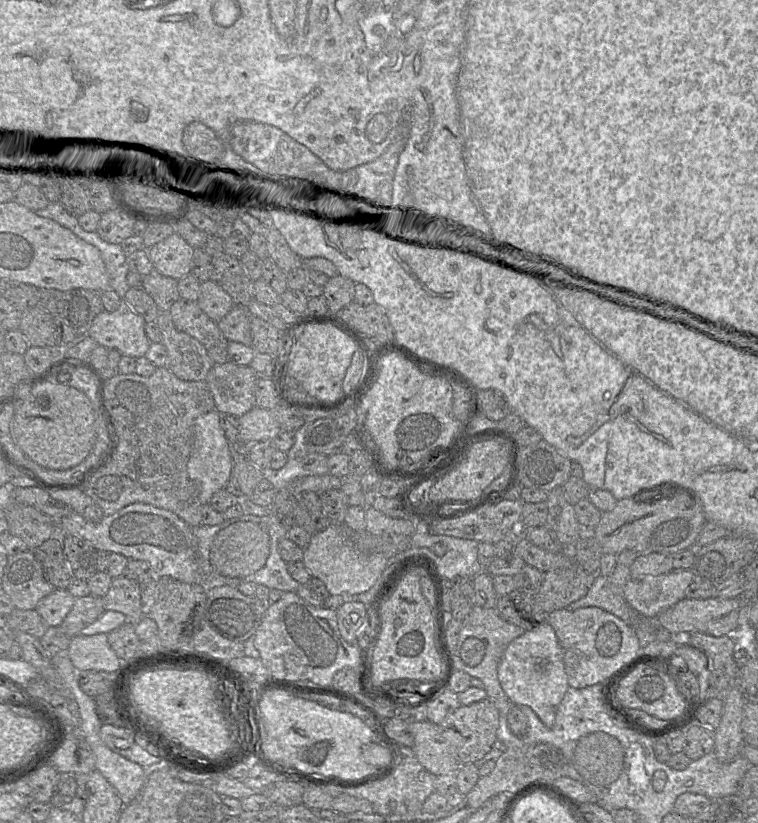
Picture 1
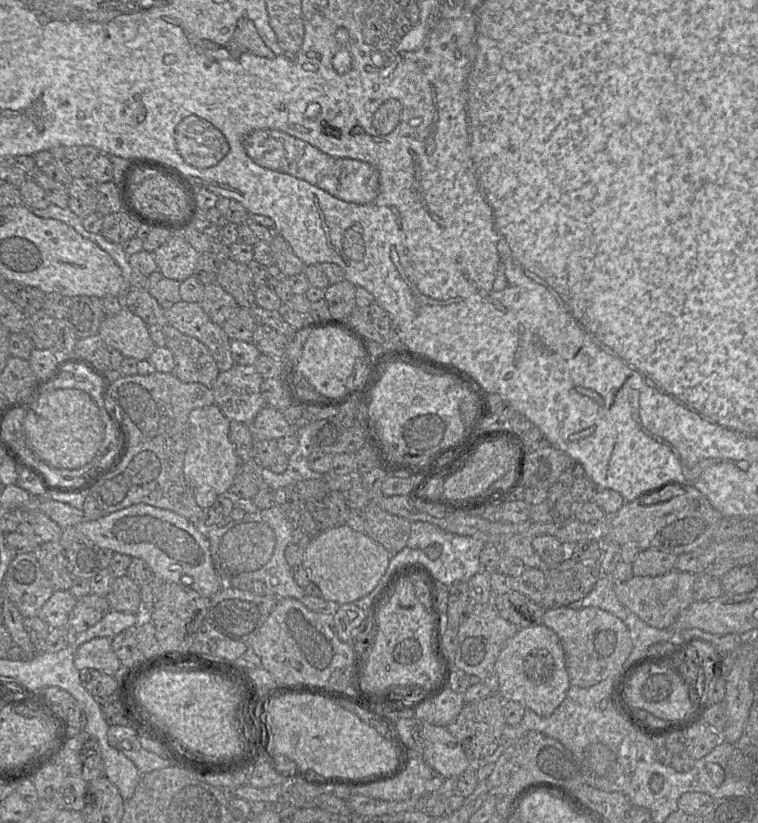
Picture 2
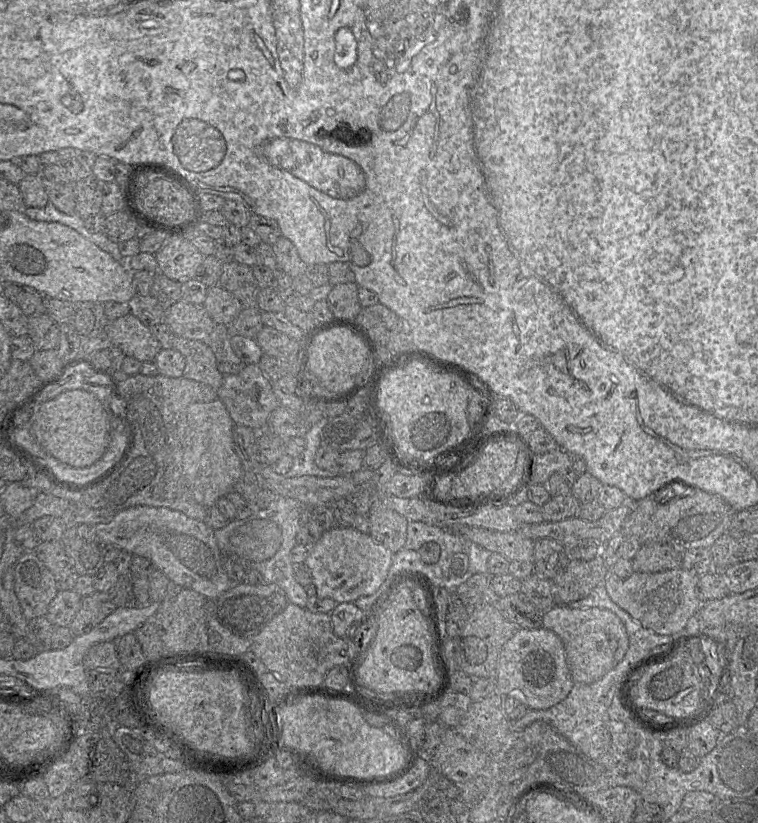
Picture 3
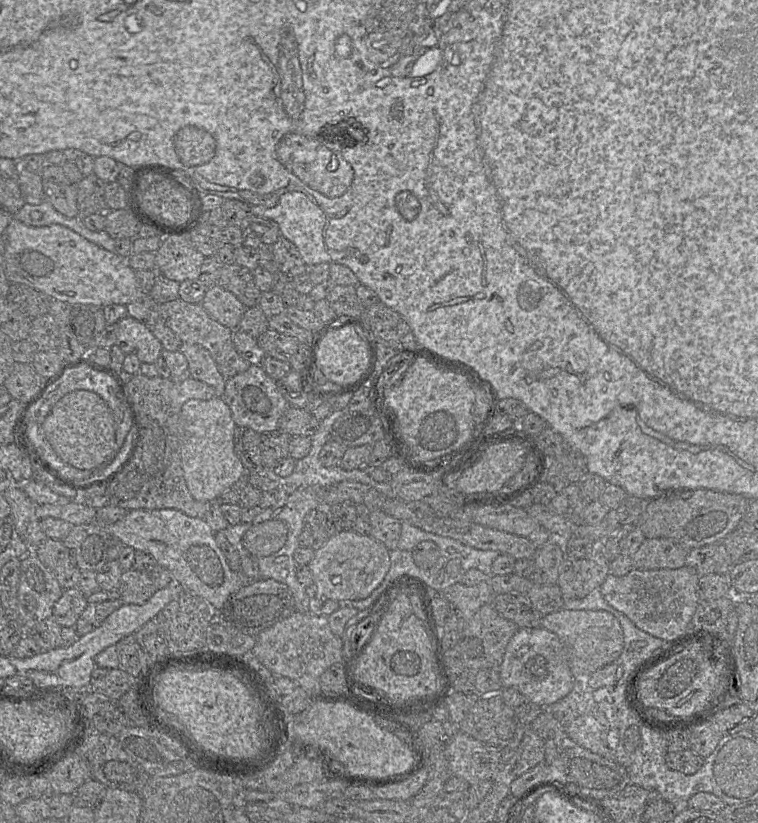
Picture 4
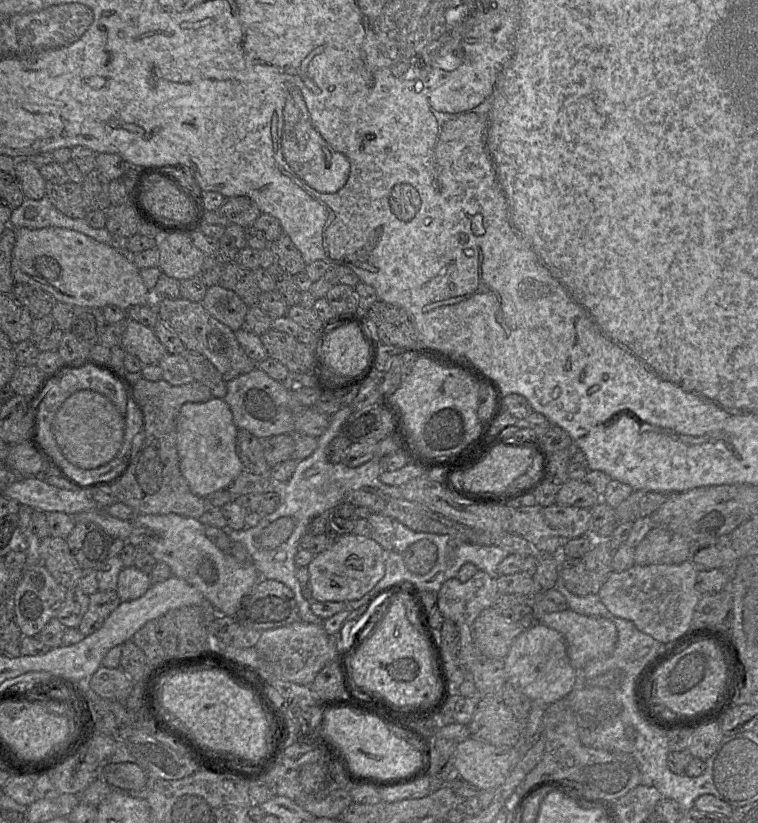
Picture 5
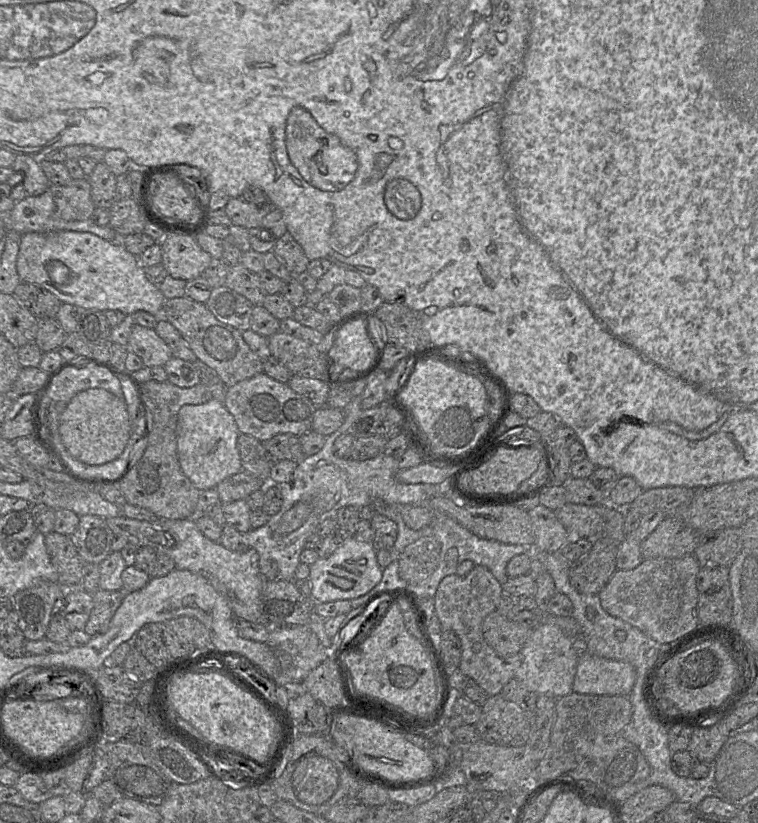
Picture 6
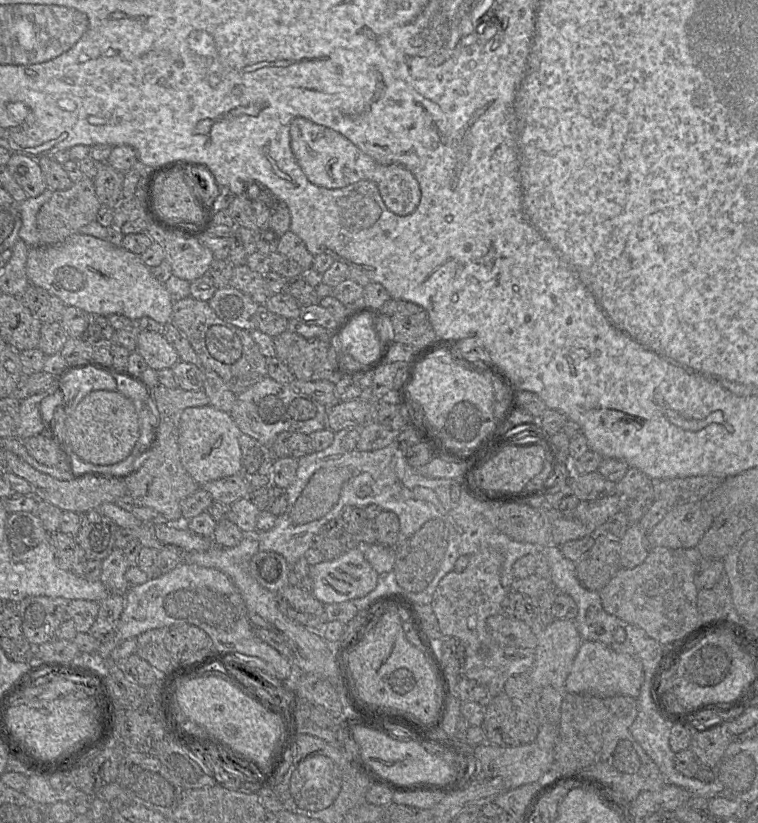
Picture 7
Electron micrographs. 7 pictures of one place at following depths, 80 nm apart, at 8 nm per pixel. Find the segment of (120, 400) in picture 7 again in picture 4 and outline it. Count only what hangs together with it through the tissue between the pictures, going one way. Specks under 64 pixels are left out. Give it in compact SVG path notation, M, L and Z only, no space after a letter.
M75 390L63 396L46 416L43 430L60 459L78 469L94 468L116 449L113 414L107 403L89 390Z

